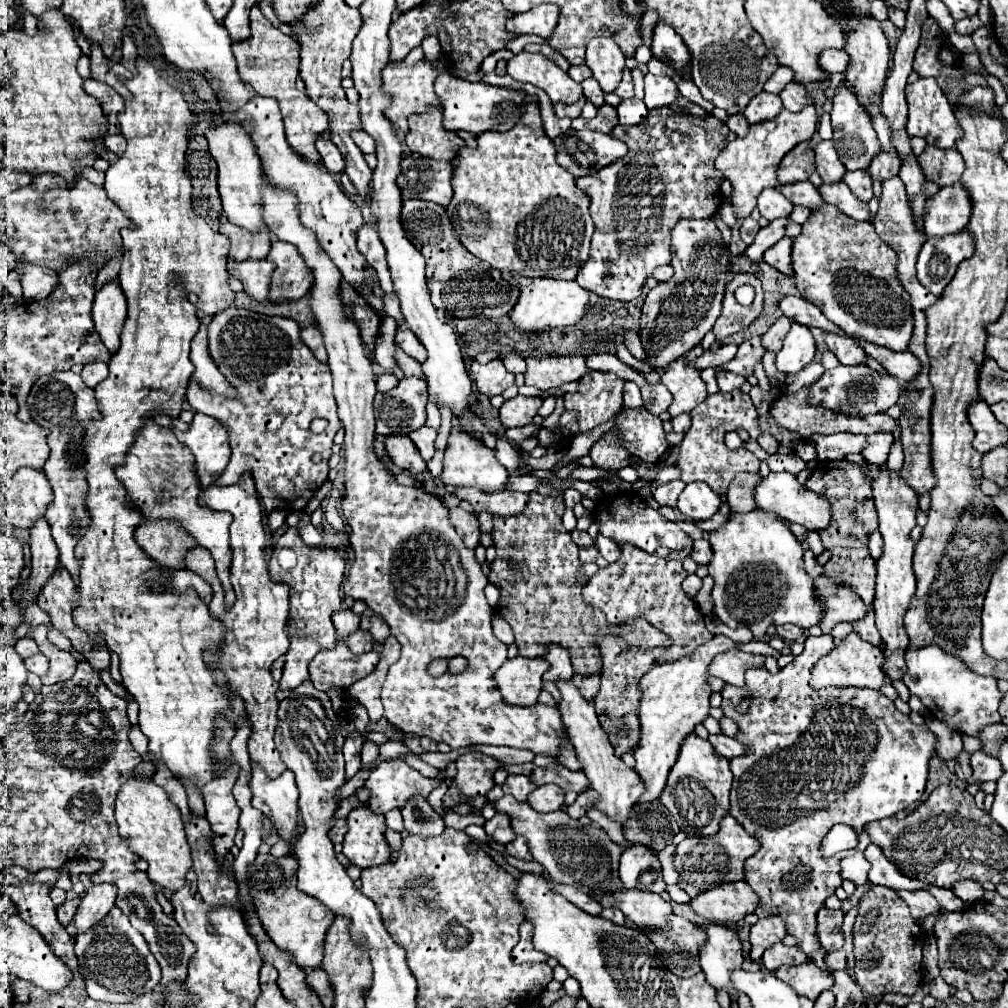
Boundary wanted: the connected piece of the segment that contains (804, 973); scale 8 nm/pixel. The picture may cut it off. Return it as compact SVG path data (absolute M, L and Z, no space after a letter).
M814 962L802 966L782 966L776 970L776 978L790 984L800 996L816 1000L820 992L834 986L834 976L828 970L820 970Z

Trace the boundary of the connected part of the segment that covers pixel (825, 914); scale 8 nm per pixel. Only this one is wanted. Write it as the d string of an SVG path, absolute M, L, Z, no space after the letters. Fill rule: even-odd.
M822 908L822 912L818 912L818 940L826 952L844 946L844 936L840 932L842 918L844 918L842 910Z

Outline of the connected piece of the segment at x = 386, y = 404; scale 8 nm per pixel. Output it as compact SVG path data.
M404 378L394 390L376 394L376 434L408 436L426 424L426 382L420 378Z

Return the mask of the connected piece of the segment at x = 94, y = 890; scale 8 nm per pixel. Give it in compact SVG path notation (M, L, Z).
M94 884L94 886L90 886L82 894L80 906L78 906L76 916L74 916L76 930L88 930L94 924L98 924L98 920L102 920L102 916L106 916L106 912L110 912L110 908L114 906L116 892L118 890L114 888L114 884Z

